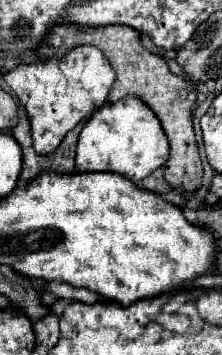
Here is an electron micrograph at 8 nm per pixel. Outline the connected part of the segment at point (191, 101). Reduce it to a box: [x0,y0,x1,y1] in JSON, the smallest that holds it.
[38,26,202,192]

